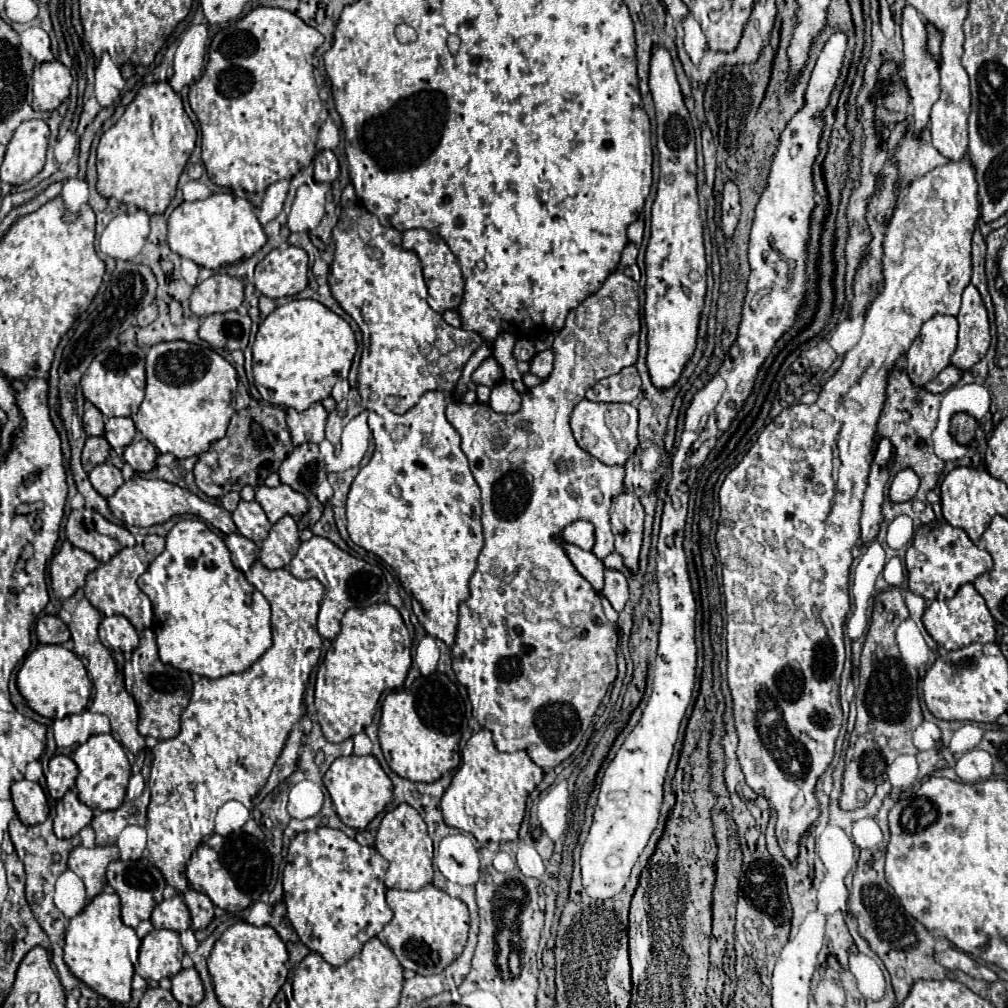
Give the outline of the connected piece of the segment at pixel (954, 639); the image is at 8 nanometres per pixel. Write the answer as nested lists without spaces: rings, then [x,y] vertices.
[[[973,584],[961,586],[951,600],[933,600],[923,614],[923,624],[931,638],[945,650],[959,650],[973,642],[995,642],[995,620]]]

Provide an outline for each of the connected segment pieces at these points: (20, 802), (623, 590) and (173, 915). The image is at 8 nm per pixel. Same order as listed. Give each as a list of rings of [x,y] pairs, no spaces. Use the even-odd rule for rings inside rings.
[[[29,780],[15,782],[11,786],[11,800],[23,824],[33,826],[33,824],[45,822],[49,814],[49,804],[43,788],[37,782],[29,782]]]
[[[605,570],[605,588],[601,590],[601,594],[611,602],[611,606],[621,612],[627,598],[629,598],[629,590],[627,590],[627,576],[621,570]]]
[[[173,896],[155,906],[151,914],[151,922],[155,928],[169,928],[175,932],[183,932],[191,926],[191,914],[181,896]]]

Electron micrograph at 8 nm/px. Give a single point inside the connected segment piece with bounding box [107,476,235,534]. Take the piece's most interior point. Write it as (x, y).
(137, 502)

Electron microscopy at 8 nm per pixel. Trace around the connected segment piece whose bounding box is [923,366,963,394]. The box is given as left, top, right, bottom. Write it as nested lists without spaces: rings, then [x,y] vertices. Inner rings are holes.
[[[947,366],[943,372],[939,372],[933,380],[929,380],[923,388],[931,394],[941,394],[941,392],[947,392],[951,386],[955,386],[959,382],[963,372],[957,372],[957,368],[953,366]]]

